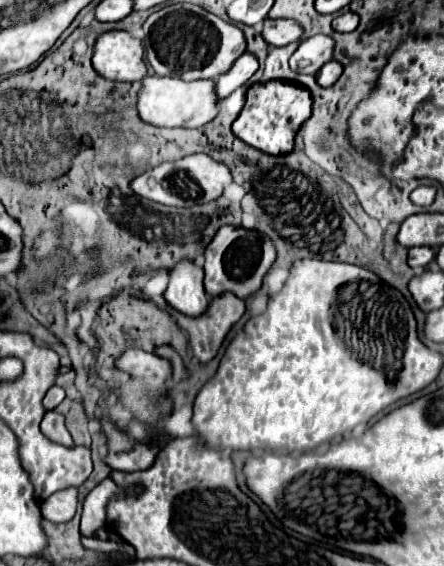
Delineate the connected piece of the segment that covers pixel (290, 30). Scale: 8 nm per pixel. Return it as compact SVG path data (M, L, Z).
M265 18L261 36L271 46L285 46L285 44L291 44L291 42L299 40L303 36L303 30L293 20L271 20L271 18Z

